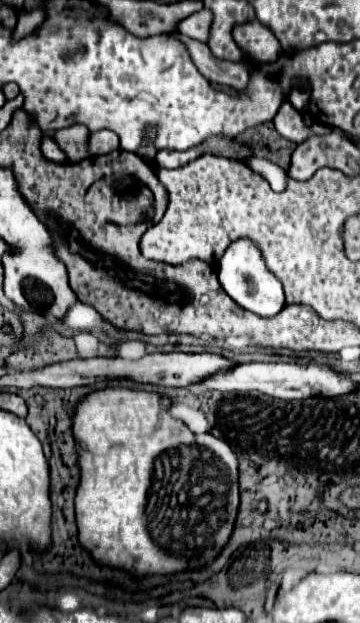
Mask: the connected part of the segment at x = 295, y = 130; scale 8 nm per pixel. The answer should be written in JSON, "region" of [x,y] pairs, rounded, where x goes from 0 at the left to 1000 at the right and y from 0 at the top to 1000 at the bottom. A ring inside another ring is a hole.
{"region":[[[800,161],[783,164],[772,183],[761,186],[761,202],[789,222],[800,222],[800,225],[811,225],[822,231],[839,231],[850,222],[861,222],[872,215],[906,217],[922,209],[922,204],[881,196],[864,202],[850,202],[839,183],[822,173],[811,173]]]}

